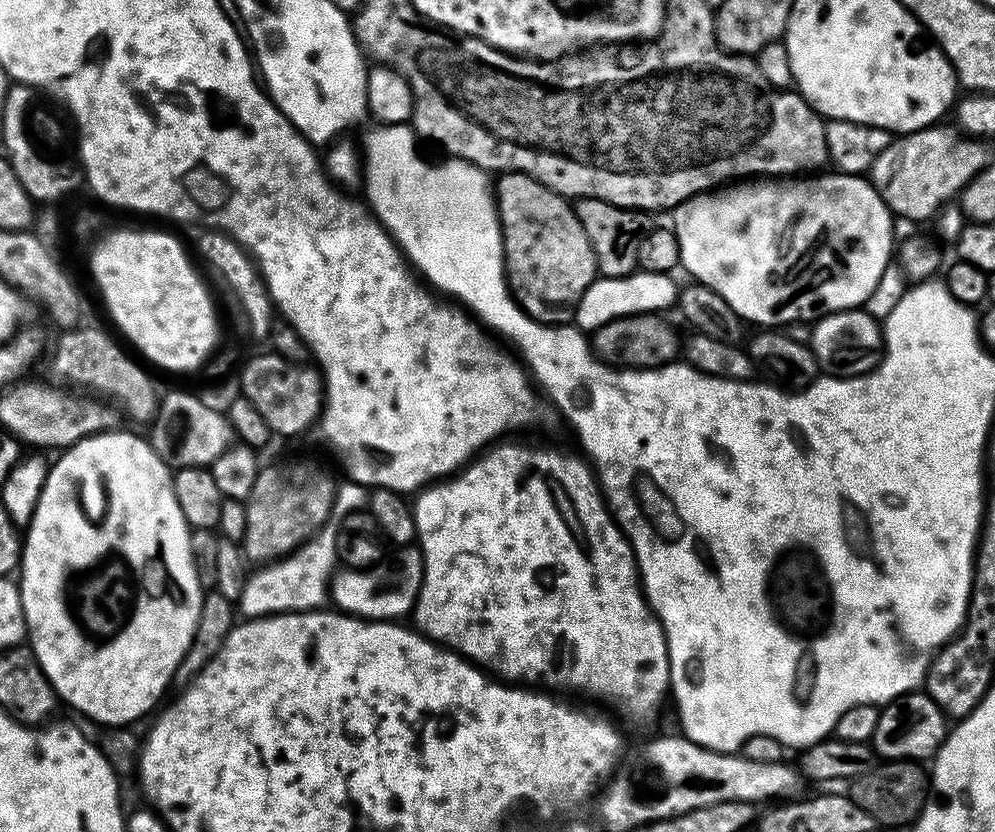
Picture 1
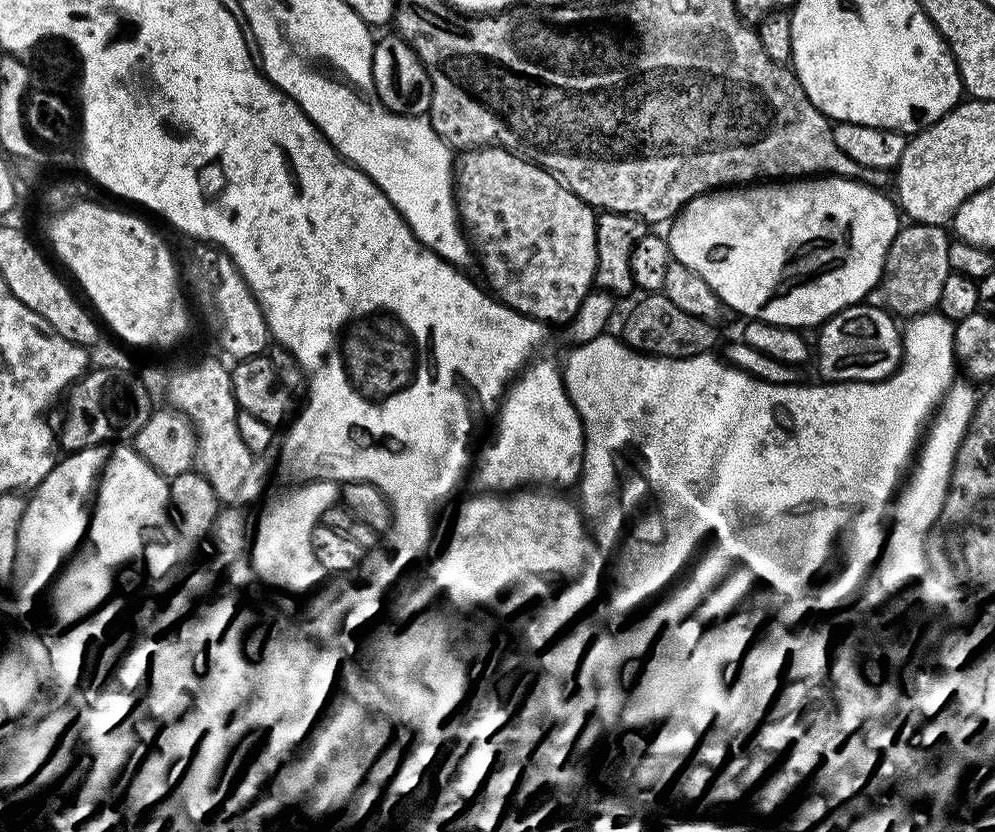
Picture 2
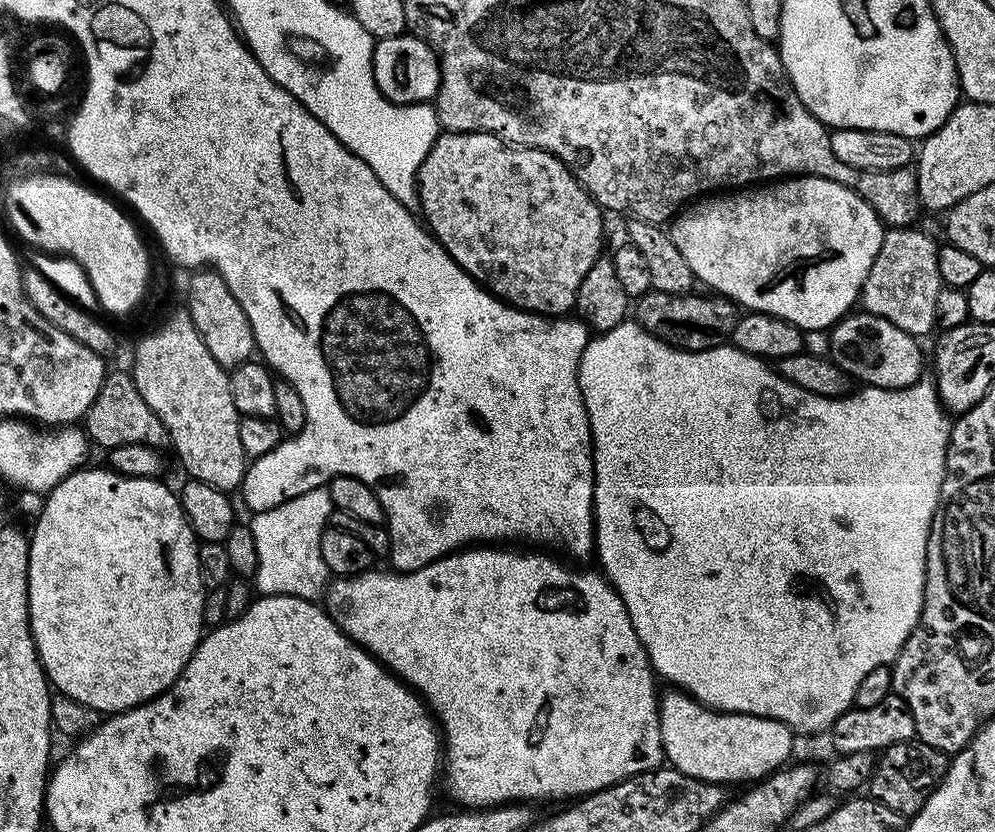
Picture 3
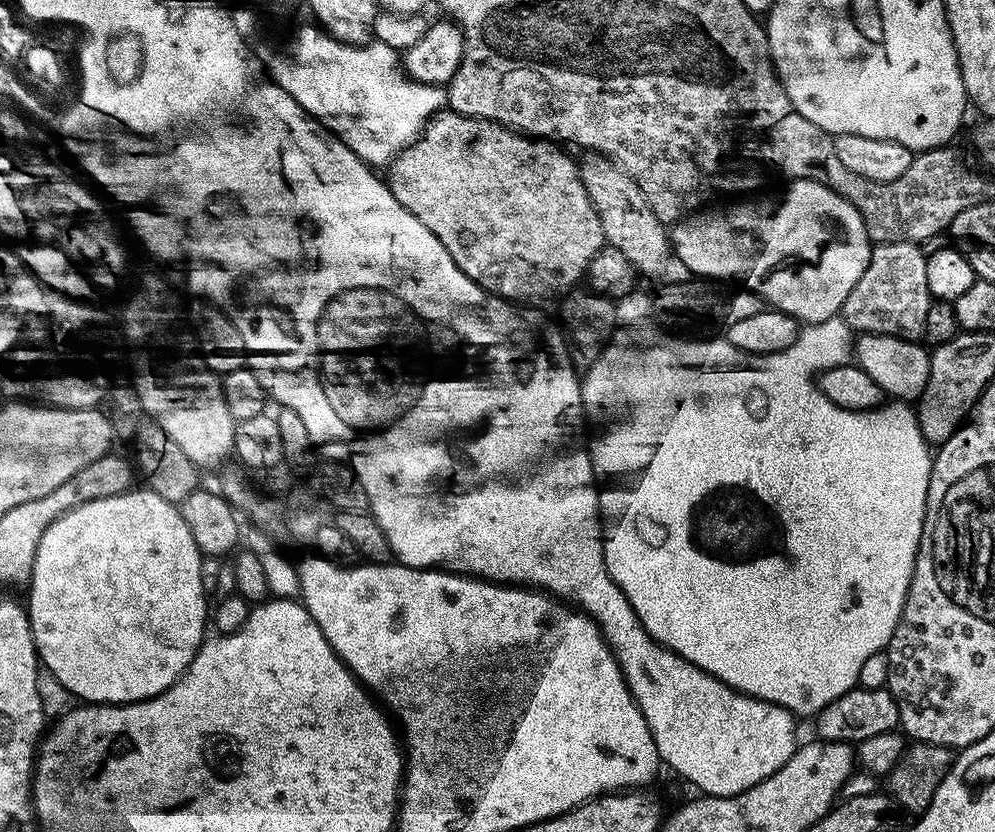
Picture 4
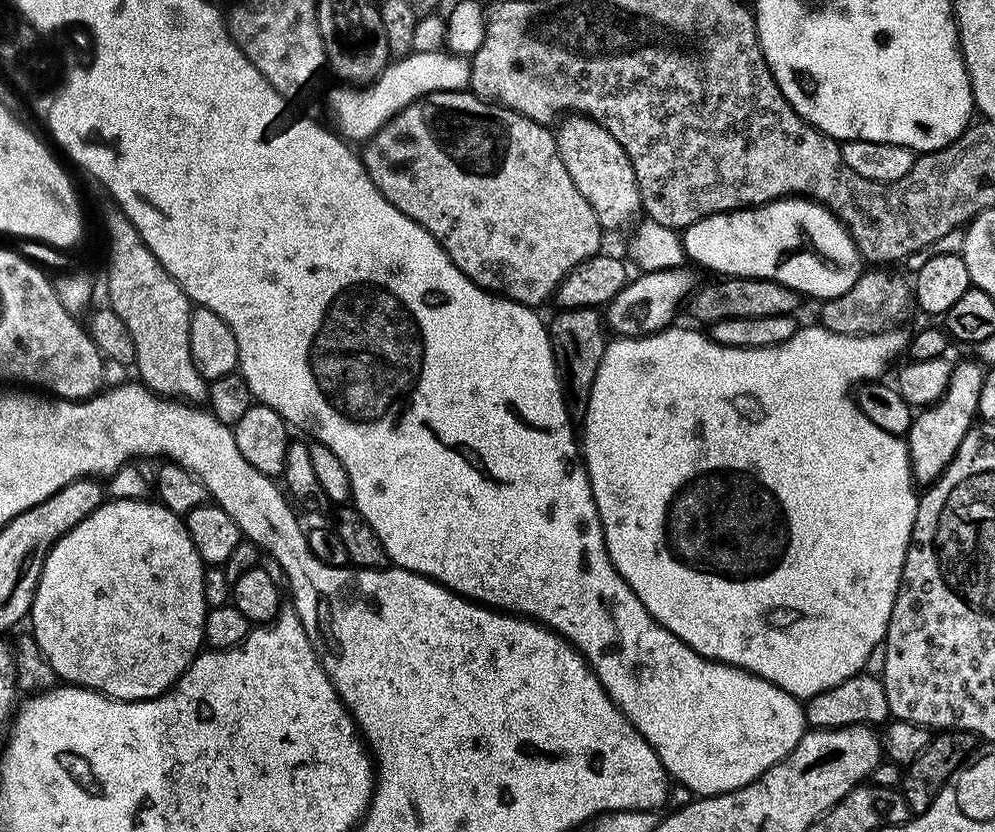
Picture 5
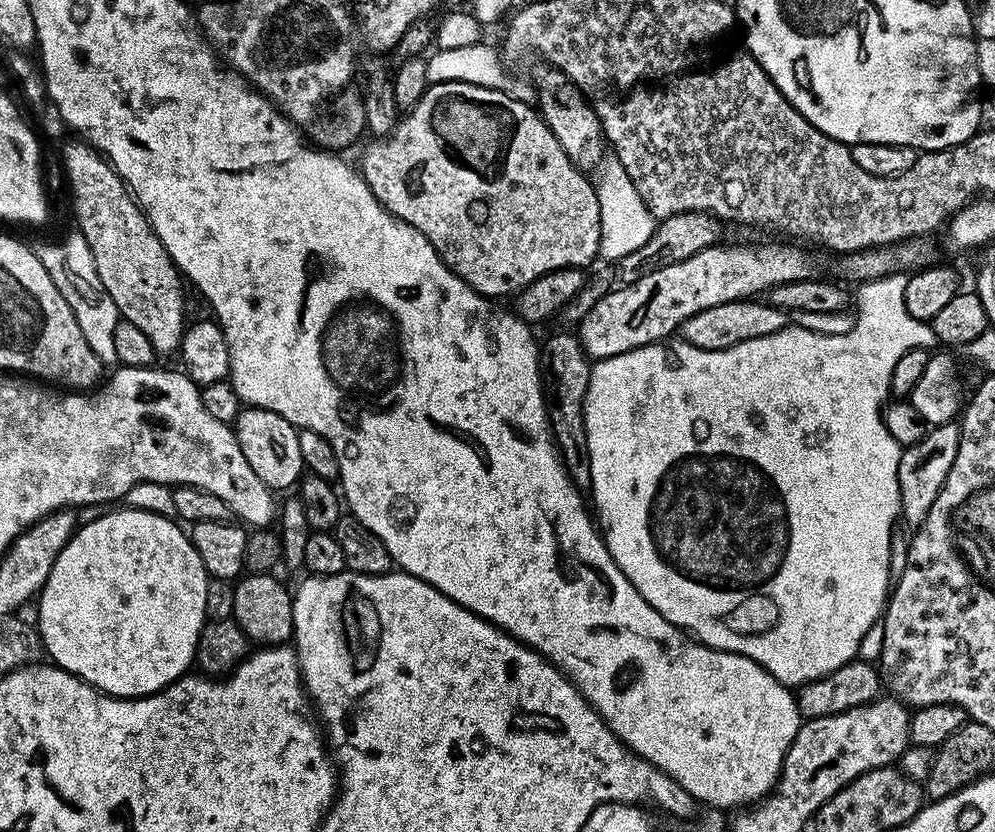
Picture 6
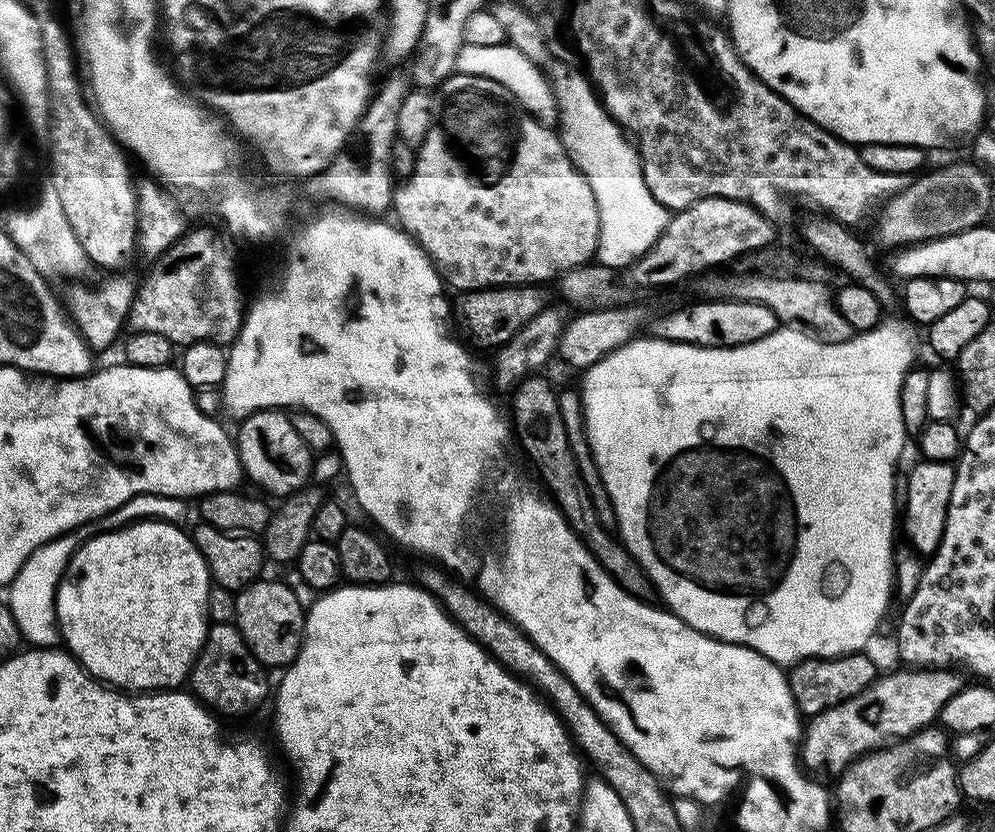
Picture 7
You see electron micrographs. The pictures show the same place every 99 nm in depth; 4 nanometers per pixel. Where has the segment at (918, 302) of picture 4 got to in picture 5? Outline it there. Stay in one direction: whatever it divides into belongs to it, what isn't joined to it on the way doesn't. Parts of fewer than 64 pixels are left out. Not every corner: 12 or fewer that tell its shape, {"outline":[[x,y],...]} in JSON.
{"outline":[[865,271],[819,305],[819,325],[843,336],[900,326],[914,308],[907,275]]}

